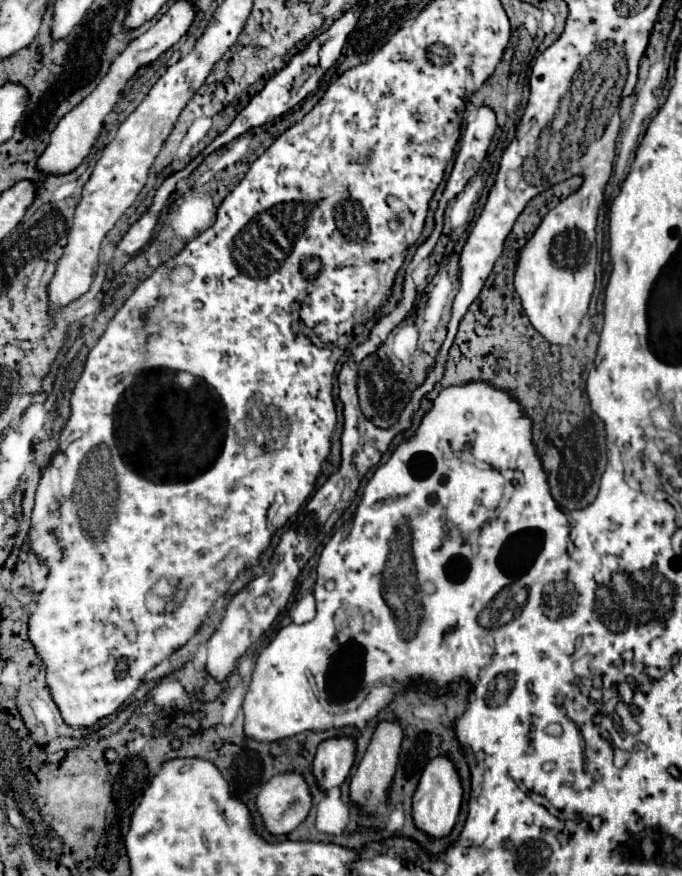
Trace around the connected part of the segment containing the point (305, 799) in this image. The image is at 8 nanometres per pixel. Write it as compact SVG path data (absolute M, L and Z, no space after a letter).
M282 772L272 776L256 798L264 826L272 834L292 832L310 812L310 786L300 772Z

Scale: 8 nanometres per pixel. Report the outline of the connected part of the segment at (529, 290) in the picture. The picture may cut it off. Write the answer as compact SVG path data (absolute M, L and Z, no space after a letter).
M614 114L604 134L598 140L588 142L588 150L578 164L570 164L570 174L584 176L584 184L578 192L574 192L550 210L540 228L534 232L532 240L528 240L516 262L516 278L514 286L522 300L522 306L528 316L536 316L532 324L536 330L548 338L550 344L568 344L574 336L580 320L590 321L593 315L587 315L588 304L595 290L598 266L598 251L596 245L596 220L600 206L604 202L604 186L612 174L614 164L614 144L620 130L620 116Z

